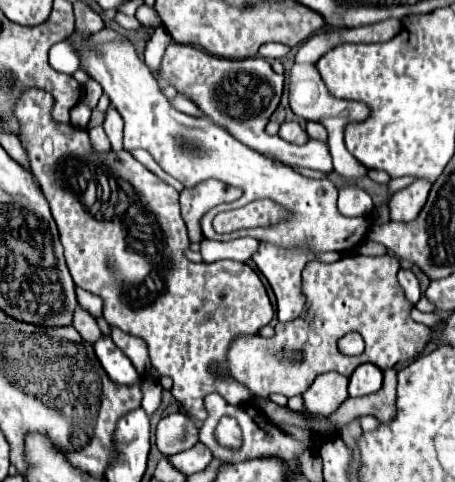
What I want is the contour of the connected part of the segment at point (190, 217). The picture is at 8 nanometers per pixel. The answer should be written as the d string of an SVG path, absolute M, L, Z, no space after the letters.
M208 179L208 181L198 183L196 187L184 189L180 193L180 207L182 207L182 219L188 227L190 241L200 243L204 239L202 229L200 229L200 219L206 211L210 211L212 207L220 203L236 201L240 199L240 195L242 195L242 189L230 187L216 179Z

